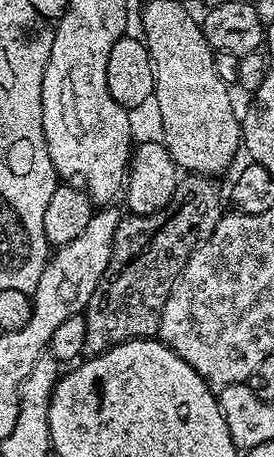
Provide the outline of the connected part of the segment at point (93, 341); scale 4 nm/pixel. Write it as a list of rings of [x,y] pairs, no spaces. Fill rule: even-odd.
[[[186,174],[179,179],[176,190],[172,194],[172,202],[158,212],[147,216],[126,214],[119,219],[112,246],[112,258],[108,262],[108,270],[100,278],[86,311],[87,333],[84,334],[84,353],[87,357],[98,356],[118,344],[129,340],[144,340],[158,335],[160,318],[164,310],[164,302],[168,302],[168,294],[176,282],[176,278],[184,270],[188,258],[202,241],[207,240],[222,221],[224,209],[224,192],[217,188],[215,181],[208,176]]]

